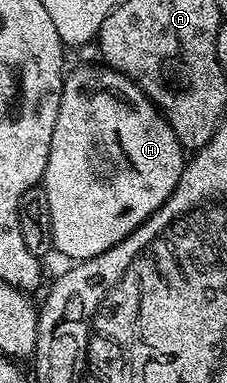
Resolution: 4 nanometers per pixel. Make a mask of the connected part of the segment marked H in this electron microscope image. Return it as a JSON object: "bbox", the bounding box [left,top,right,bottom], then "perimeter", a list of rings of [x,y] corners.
{"bbox":[41,66,184,262],"perimeter":[[[99,66],[99,68],[78,68],[74,73],[67,75],[62,82],[60,94],[60,110],[56,114],[56,130],[52,130],[52,150],[48,150],[48,166],[42,176],[41,187],[48,194],[48,210],[52,214],[52,238],[54,248],[62,251],[70,262],[96,258],[96,254],[104,254],[112,246],[116,246],[128,234],[140,227],[176,190],[176,182],[180,182],[184,167],[184,149],[182,143],[176,138],[172,126],[166,121],[165,116],[158,111],[158,107],[145,96],[138,84],[132,83],[124,74],[114,68]]]}

